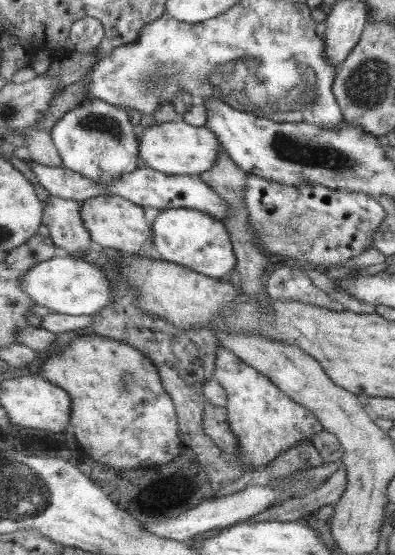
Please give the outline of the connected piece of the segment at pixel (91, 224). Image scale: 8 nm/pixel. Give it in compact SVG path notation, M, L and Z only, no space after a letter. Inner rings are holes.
M98 195L82 202L80 216L92 243L97 242L104 249L125 254L138 254L146 240L152 238L151 226L146 223L144 208L116 195Z

